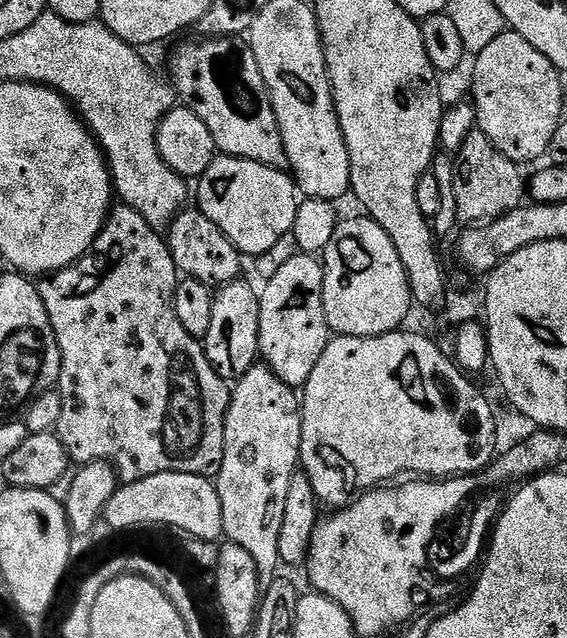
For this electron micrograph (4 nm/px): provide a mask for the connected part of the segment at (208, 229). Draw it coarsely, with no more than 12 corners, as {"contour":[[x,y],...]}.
{"contour":[[198,207],[166,230],[176,268],[209,287],[241,276],[240,250]]}

